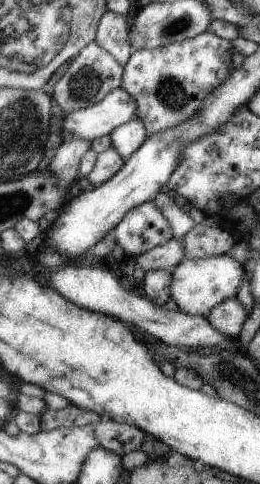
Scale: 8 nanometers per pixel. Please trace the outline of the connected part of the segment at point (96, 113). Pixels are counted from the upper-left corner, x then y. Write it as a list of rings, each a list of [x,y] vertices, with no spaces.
[[[121,87],[114,88],[96,104],[68,113],[65,118],[64,137],[92,141],[106,136],[135,117],[136,110],[136,102],[126,90]]]

